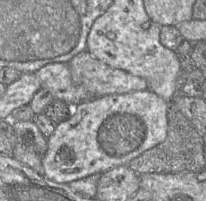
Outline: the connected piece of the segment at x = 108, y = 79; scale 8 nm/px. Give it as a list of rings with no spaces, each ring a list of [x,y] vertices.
[[[87,49],[71,58],[68,66],[74,83],[84,87],[91,98],[148,89],[145,79],[103,63]]]

